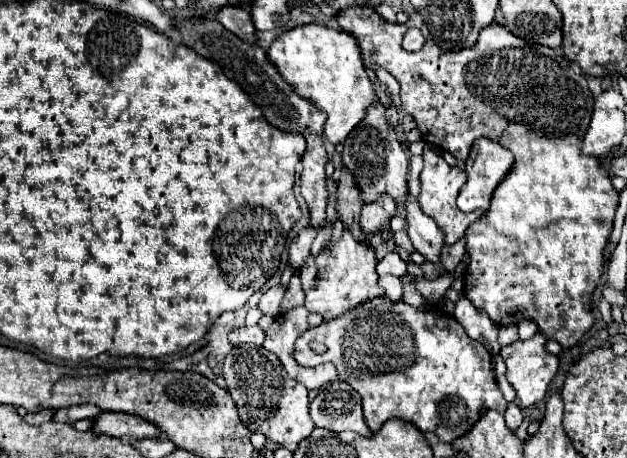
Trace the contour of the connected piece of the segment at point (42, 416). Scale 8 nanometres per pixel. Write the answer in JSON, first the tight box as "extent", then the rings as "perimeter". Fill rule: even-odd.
{"extent":[24,409,54,425],"perimeter":[[[42,409],[42,411],[38,411],[38,413],[26,413],[26,415],[24,415],[24,421],[30,423],[30,425],[40,425],[40,423],[50,421],[52,413],[54,413],[54,411],[50,411],[50,409]]]}

